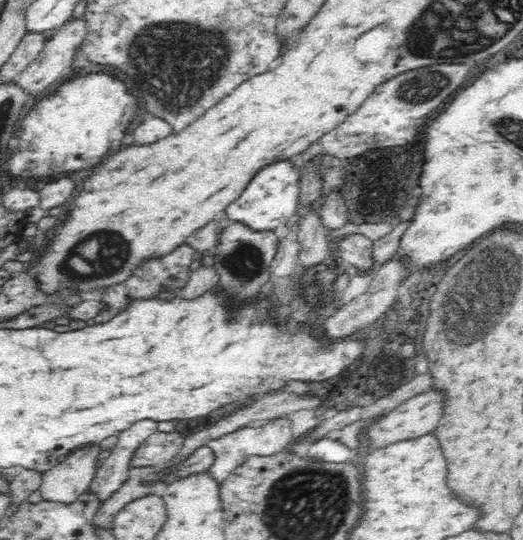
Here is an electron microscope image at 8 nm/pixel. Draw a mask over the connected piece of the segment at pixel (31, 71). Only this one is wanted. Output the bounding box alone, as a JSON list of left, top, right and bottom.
[16,17,87,100]

